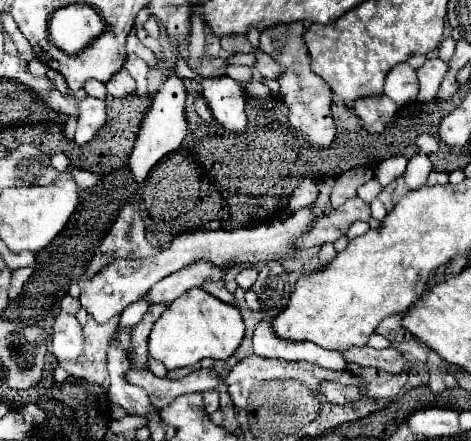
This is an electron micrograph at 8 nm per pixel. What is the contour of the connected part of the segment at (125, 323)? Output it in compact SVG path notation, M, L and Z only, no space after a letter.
M140 299L138 303L126 307L126 311L120 315L120 325L118 329L132 329L134 325L138 325L138 321L144 317L144 313L148 311L150 303L146 299Z

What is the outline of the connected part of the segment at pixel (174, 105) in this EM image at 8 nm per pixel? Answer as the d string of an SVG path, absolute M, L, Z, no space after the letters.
M170 75L164 85L152 93L152 105L142 121L142 127L138 131L138 139L134 145L134 151L130 155L128 161L128 169L130 175L134 177L136 183L142 183L148 173L152 171L152 167L166 157L168 153L176 151L182 143L182 139L186 137L186 117L184 117L184 101L186 101L186 91L184 91L184 81L176 75Z

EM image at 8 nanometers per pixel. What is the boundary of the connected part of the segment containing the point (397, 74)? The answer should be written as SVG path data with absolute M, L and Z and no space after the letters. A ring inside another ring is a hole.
M398 63L396 67L392 67L386 75L384 93L396 105L406 105L406 103L416 101L416 95L418 95L416 69L410 69L410 65L406 63Z

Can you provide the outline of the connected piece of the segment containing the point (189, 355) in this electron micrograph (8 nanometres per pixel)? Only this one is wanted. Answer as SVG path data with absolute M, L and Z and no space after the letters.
M188 289L182 297L178 297L176 301L172 301L168 305L168 309L162 313L162 317L154 323L152 333L150 333L150 355L158 361L162 361L166 365L166 369L178 369L178 367L192 367L198 361L210 357L210 359L228 359L234 355L234 351L238 349L240 341L244 337L244 321L242 315L236 307L212 297L210 293L206 293L204 289Z

